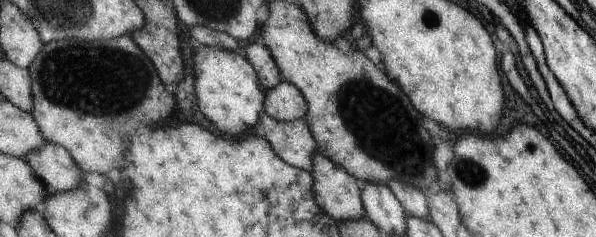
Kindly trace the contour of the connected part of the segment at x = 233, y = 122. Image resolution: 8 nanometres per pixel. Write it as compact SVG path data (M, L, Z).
M196 44L192 57L195 71L195 98L202 113L232 137L258 127L259 115L264 112L267 89L259 80L259 74L242 55L234 50L217 49Z

